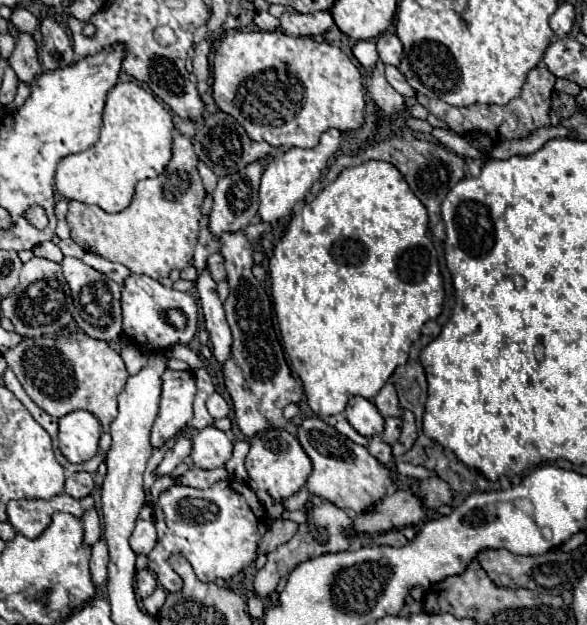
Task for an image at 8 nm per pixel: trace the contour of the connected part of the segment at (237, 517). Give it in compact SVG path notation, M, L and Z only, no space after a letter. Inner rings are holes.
M221 480L207 490L197 490L197 488L189 488L189 486L171 486L167 492L163 492L159 496L153 510L155 510L153 520L157 526L159 540L157 540L155 548L149 552L149 570L157 576L159 584L167 592L179 592L183 586L181 576L169 564L171 554L183 554L191 562L197 578L203 582L213 582L217 578L229 580L255 560L257 542L263 536L263 532L267 530L267 518L265 518L263 504L259 502L255 492L247 484L235 482L235 480Z

